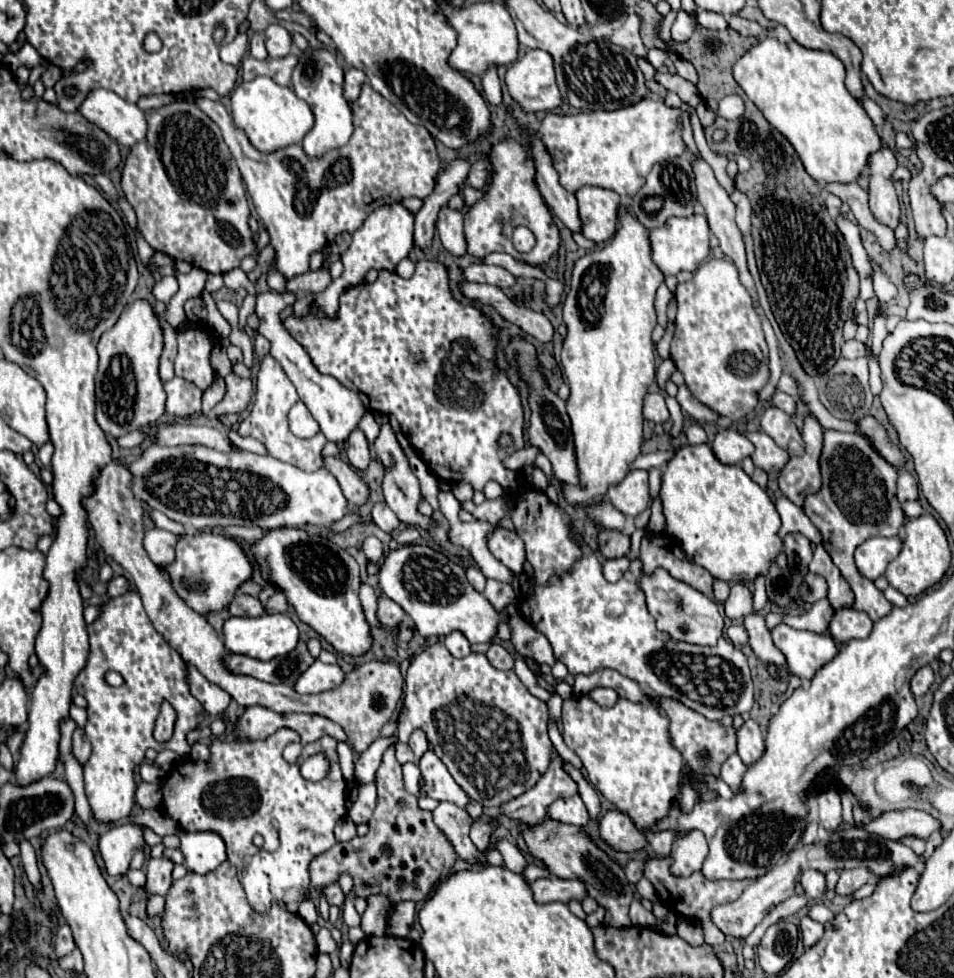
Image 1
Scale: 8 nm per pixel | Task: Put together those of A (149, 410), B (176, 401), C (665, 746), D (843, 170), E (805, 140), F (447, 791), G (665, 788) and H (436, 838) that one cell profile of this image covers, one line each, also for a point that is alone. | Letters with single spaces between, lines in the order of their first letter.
A
B
C G
D E
F
H

